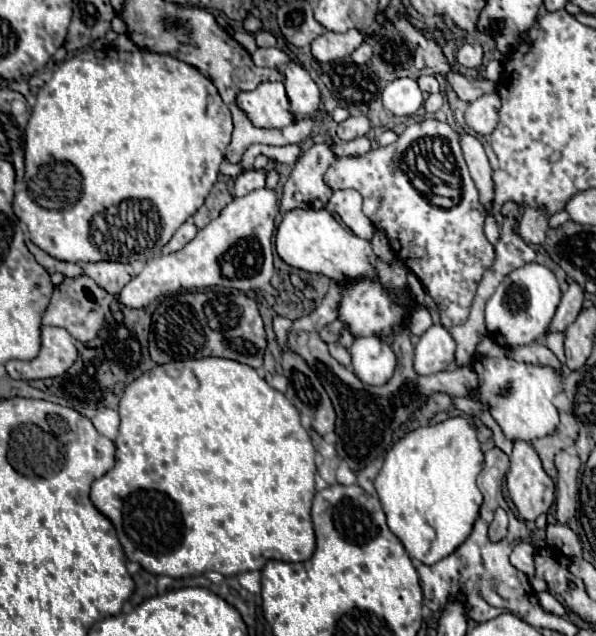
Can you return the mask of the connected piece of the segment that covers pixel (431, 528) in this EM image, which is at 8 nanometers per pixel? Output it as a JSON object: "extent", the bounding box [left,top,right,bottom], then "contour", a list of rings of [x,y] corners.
{"extent":[375,416,483,566],"contour":[[[451,416],[443,424],[417,428],[401,438],[385,456],[383,468],[375,478],[375,490],[387,514],[391,532],[403,542],[407,554],[427,566],[449,556],[471,534],[473,522],[479,516],[483,496],[477,488],[477,474],[483,468],[483,452],[475,436],[475,424],[461,416]]]}

